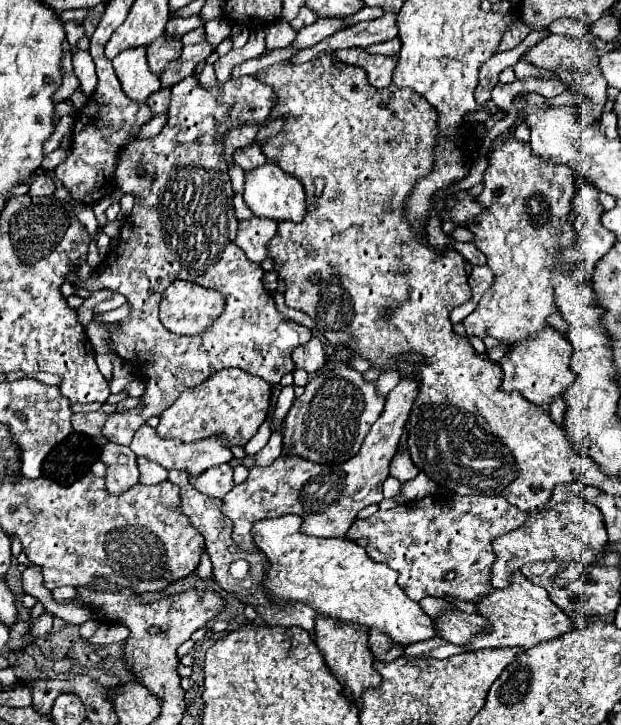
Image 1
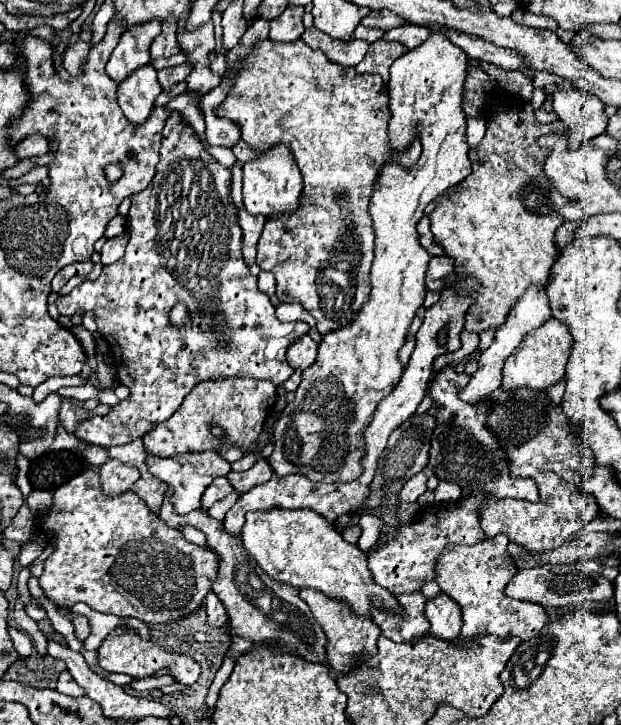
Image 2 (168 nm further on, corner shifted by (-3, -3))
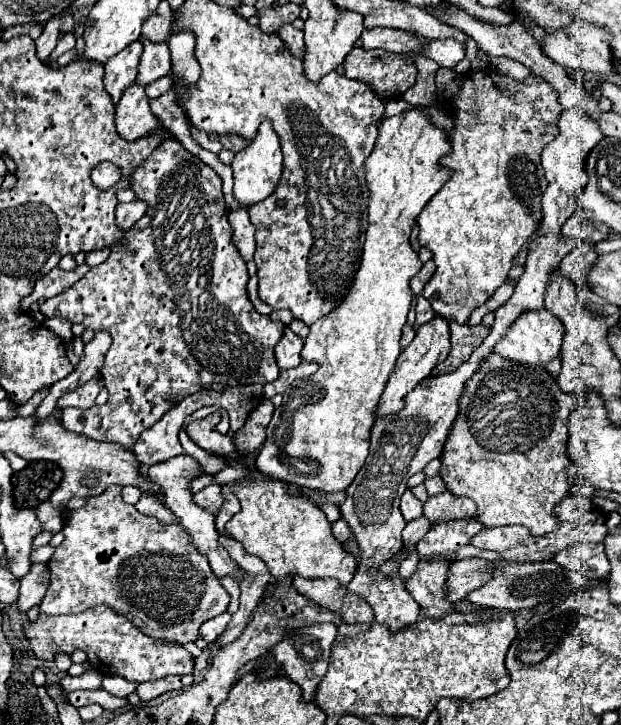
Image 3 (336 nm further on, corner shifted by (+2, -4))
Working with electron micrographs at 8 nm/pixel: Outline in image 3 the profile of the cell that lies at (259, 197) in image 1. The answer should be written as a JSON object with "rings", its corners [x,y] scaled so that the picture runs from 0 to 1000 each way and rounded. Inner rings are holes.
{"rings":[[[430,167],[420,170],[414,189],[391,208],[385,208],[378,214],[378,219],[372,225],[372,233],[375,233],[375,247],[378,247],[375,269],[388,283],[404,286],[404,283],[424,277],[427,272],[433,272],[443,263],[446,250],[449,250],[452,236],[456,236],[456,214],[452,214],[449,189],[440,181],[436,170],[430,170]]]}

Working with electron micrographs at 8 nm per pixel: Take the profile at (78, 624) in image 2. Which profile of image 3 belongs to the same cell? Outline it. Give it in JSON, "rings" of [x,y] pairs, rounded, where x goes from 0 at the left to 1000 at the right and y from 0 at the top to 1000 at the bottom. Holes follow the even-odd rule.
{"rings":[[[159,834],[124,848],[82,851],[63,846],[60,857],[37,859],[37,870],[47,881],[50,901],[60,909],[85,912],[95,901],[114,903],[121,895],[130,895],[140,901],[150,923],[163,931],[192,931],[205,939],[233,942],[262,937],[269,931],[291,931],[311,926],[311,906],[298,892],[237,881],[237,876],[208,854],[201,854],[201,848],[179,843],[179,837],[172,834]]]}

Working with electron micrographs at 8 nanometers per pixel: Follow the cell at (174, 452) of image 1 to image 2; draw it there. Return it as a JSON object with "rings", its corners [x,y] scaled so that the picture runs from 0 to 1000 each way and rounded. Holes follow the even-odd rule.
{"rings":[[[322,623],[322,626],[296,626],[287,632],[251,632],[248,626],[235,626],[235,640],[238,648],[264,662],[271,668],[271,676],[280,676],[277,692],[287,709],[303,709],[316,701],[322,701],[322,687],[325,679],[338,670],[338,665],[348,657],[364,657],[370,651],[370,637],[361,637],[348,623]]]}

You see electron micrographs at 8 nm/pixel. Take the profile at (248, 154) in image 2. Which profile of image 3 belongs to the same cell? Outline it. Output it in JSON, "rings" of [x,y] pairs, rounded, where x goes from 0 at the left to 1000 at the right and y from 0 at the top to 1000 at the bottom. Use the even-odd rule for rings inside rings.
{"rings":[[[359,186],[359,189],[353,189],[353,194],[356,194],[356,200],[362,203],[362,206],[372,206],[375,211],[382,211],[382,208],[388,208],[391,203],[398,203],[398,192],[391,192],[391,189],[378,189],[378,186]]]}

